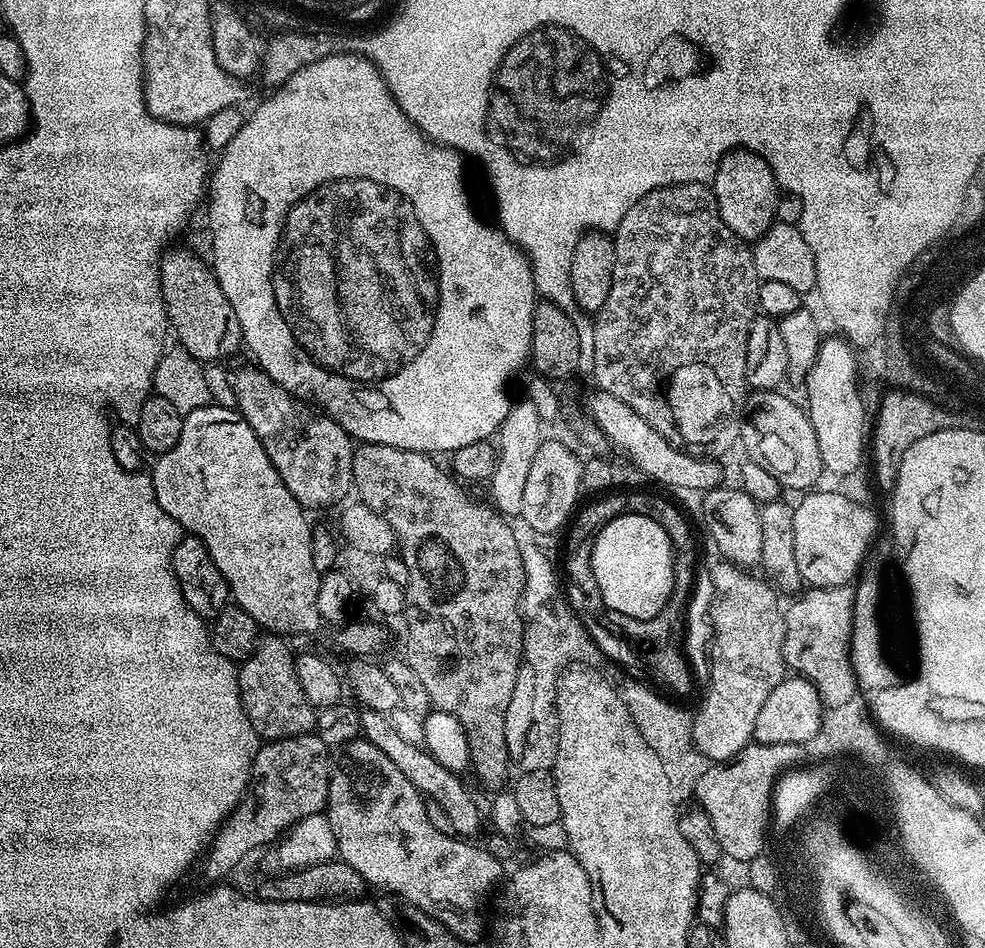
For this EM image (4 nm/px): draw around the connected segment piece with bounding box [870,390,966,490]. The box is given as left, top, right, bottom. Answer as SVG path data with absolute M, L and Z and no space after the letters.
M888 390L880 409L876 412L876 429L870 432L870 460L873 460L871 475L877 489L891 490L896 487L896 472L902 466L902 458L906 458L906 450L918 442L918 438L926 438L926 434L934 434L938 430L965 427L965 422L955 416L937 412L936 400L918 392L905 390Z

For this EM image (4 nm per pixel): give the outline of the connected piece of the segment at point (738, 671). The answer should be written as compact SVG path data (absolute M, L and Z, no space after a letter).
M716 558L709 566L708 574L716 590L712 614L715 636L712 644L712 674L708 694L699 701L704 705L704 711L698 712L696 738L707 753L705 761L719 762L734 758L738 750L753 743L754 726L766 698L770 698L774 686L786 678L786 612L782 604L780 608L781 597L771 583L758 580L751 571L731 560Z

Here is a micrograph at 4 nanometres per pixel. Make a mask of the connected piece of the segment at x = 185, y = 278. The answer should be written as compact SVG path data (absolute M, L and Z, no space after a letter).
M186 250L167 251L161 257L160 285L171 329L241 328L230 300L217 282L215 272L204 261Z

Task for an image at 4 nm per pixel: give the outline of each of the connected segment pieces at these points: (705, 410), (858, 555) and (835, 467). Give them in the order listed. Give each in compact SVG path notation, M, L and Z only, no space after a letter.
M671 184L665 188L654 190L650 194L646 194L646 198L642 198L637 204L632 206L630 210L626 210L626 218L622 218L622 222L616 228L614 233L614 243L616 246L616 257L614 258L614 270L612 271L612 285L610 286L610 294L606 294L606 302L602 306L602 310L595 313L594 323L594 370L593 377L596 382L595 387L606 394L614 394L614 398L626 402L626 406L630 406L630 410L634 410L634 414L642 414L642 418L646 418L646 422L650 422L650 426L654 430L658 430L658 434L662 434L662 438L671 441L676 448L683 448L684 451L692 453L694 456L701 458L721 458L732 447L737 447L740 440L740 429L746 419L746 407L744 408L744 395L750 392L748 380L744 377L746 374L746 342L750 338L750 326L755 322L758 315L760 303L758 302L758 286L760 285L760 276L754 268L754 258L752 257L752 248L745 241L738 238L738 234L734 234L734 230L730 230L730 226L726 226L726 222L722 222L722 214L718 210L718 202L716 196L712 192L708 184Z
M815 490L801 495L797 500L800 501L795 501L794 504L794 559L798 562L798 570L802 574L805 585L813 588L842 588L851 585L853 581L857 579L861 564L868 553L868 549L871 548L873 541L876 540L878 536L878 530L876 530L876 516L871 512L871 507L869 507L868 504L859 504L858 502L851 501L849 498L843 497L842 494L820 493Z
M832 334L821 339L820 349L806 377L806 411L818 438L818 450L822 454L824 470L833 471L840 476L858 470L865 463L863 460L866 460L864 400L860 397L859 386L856 385L858 368L852 352L853 345L839 335Z

